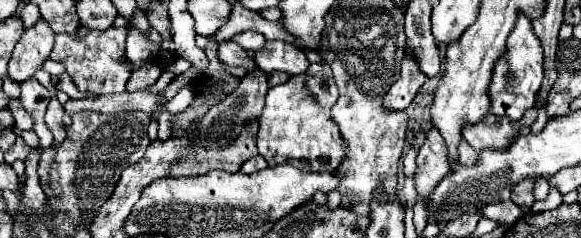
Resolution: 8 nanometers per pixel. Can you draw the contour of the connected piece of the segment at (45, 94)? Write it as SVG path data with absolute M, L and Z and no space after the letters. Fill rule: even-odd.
M27 79L25 83L21 83L21 103L27 109L27 113L33 117L33 131L39 137L41 149L53 145L53 135L43 121L49 97L51 97L49 91L37 79Z

